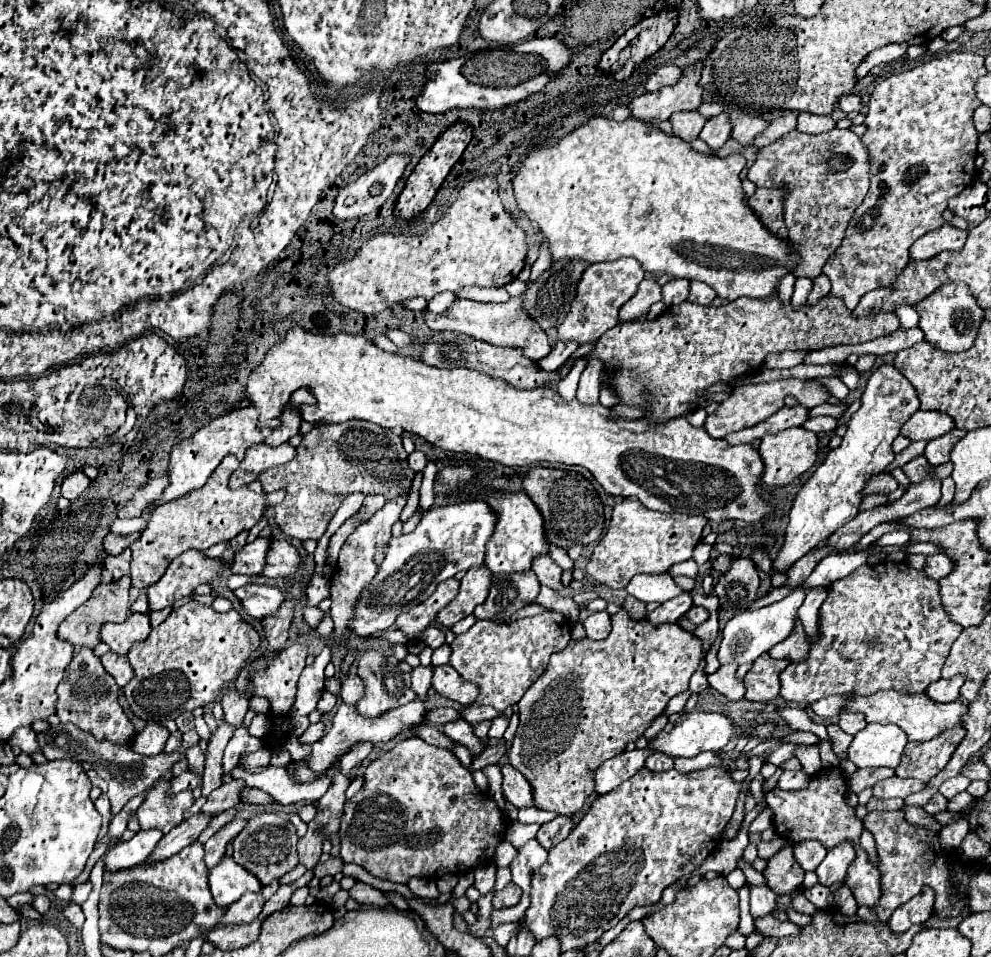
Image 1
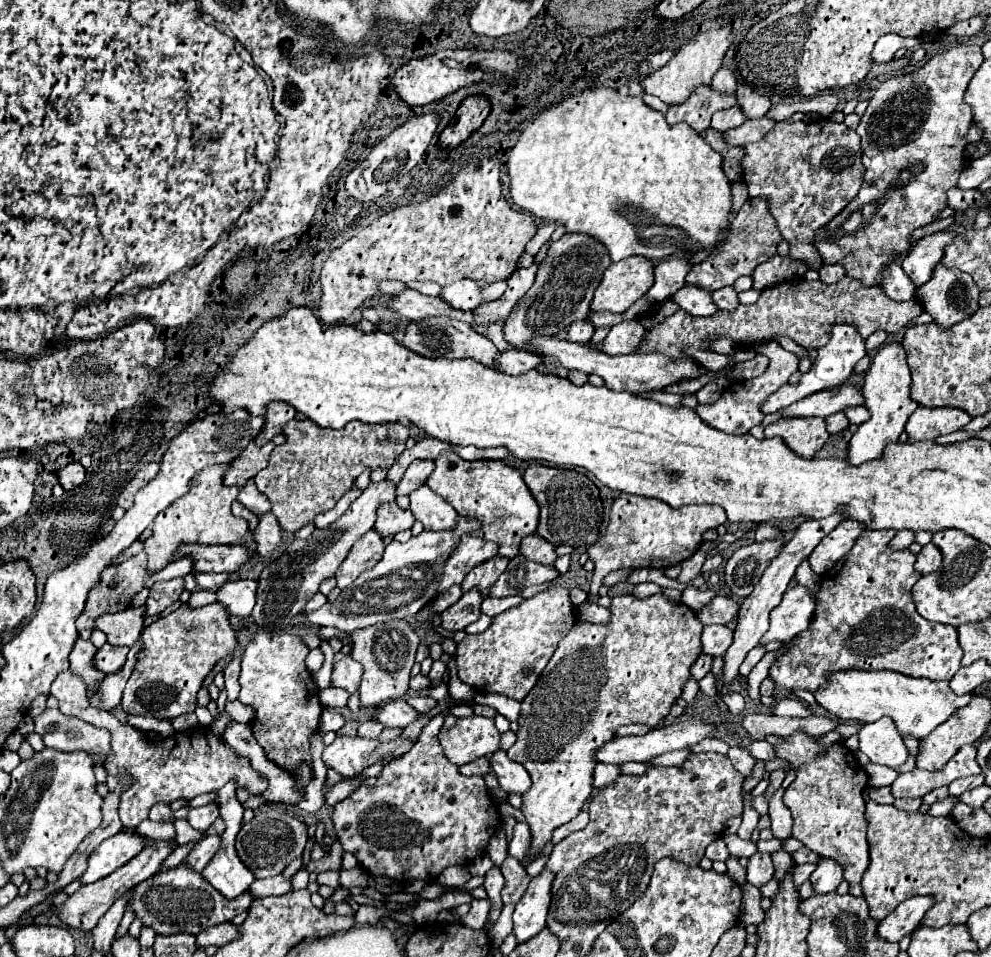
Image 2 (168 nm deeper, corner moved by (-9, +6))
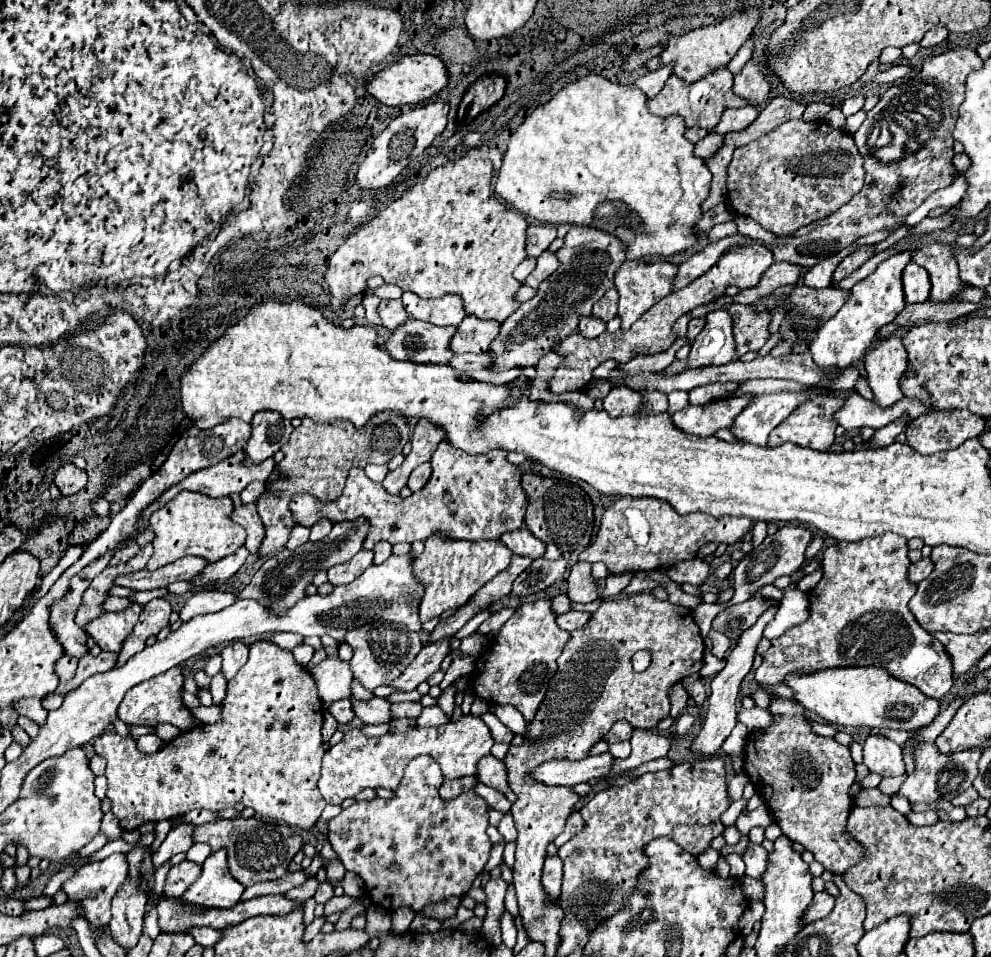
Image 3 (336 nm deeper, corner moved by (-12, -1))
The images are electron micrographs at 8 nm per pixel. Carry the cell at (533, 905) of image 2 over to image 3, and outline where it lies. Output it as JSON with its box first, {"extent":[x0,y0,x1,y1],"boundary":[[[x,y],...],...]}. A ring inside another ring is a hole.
{"extent":[542,856,562,902],"boundary":[[[558,856],[546,858],[542,872],[542,886],[550,902],[556,902],[562,888],[562,860]]]}

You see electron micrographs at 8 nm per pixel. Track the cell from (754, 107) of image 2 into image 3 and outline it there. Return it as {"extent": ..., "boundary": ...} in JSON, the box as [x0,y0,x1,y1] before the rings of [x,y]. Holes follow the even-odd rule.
{"extent":[734,60,770,108],"boundary":[[[750,60],[738,76],[734,76],[734,94],[742,96],[744,100],[748,100],[748,104],[756,108],[766,106],[770,96],[770,84],[754,60]]]}

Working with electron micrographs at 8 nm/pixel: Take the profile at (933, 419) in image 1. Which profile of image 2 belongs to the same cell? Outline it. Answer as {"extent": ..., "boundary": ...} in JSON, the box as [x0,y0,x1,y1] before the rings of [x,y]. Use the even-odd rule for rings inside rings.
{"extent":[905,407,971,441],"boundary":[[[917,407],[911,417],[907,419],[905,431],[911,441],[925,441],[937,439],[939,435],[947,435],[953,431],[963,429],[971,417],[963,409],[955,407]]]}

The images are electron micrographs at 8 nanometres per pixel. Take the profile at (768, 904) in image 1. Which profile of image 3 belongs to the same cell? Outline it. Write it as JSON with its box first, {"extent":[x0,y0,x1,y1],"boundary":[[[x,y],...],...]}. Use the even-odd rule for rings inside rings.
{"extent":[742,844,768,880],"boundary":[[[750,844],[742,858],[746,862],[746,876],[750,876],[754,880],[762,880],[766,868],[768,868],[768,852],[762,846]]]}

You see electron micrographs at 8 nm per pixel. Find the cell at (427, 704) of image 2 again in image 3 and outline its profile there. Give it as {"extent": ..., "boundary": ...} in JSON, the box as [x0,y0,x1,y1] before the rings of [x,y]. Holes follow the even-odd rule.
{"extent":[392,702,422,718],"boundary":[[[400,702],[392,704],[392,716],[394,718],[418,718],[422,714],[422,704],[420,702]]]}

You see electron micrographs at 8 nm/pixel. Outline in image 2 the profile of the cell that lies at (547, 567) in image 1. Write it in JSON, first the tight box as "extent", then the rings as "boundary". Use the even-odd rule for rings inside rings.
{"extent":[519,535,557,565],"boundary":[[[539,535],[523,537],[521,545],[519,545],[519,553],[523,557],[529,557],[531,561],[539,561],[539,563],[547,563],[547,565],[553,565],[557,559],[555,547],[549,541],[543,541],[543,537],[539,537]]]}

